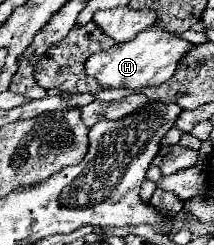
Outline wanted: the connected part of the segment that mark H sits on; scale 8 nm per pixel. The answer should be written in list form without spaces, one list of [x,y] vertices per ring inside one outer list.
[[[151,25],[149,29],[141,31],[137,39],[121,45],[113,45],[107,51],[93,53],[85,63],[85,73],[89,77],[95,77],[101,85],[101,89],[127,89],[135,91],[141,87],[153,87],[161,85],[163,81],[171,79],[175,73],[175,67],[181,63],[181,57],[191,49],[193,45],[173,37],[169,31]]]

